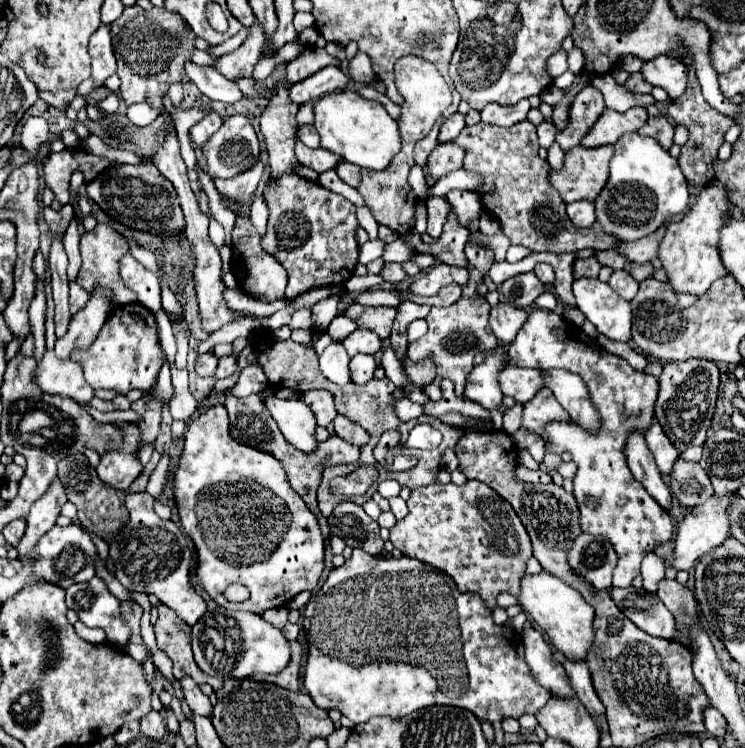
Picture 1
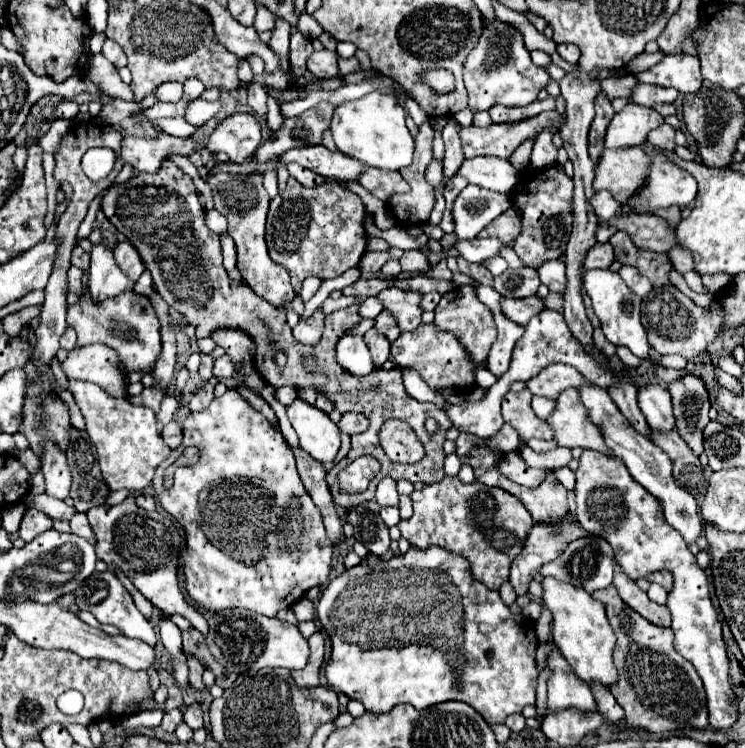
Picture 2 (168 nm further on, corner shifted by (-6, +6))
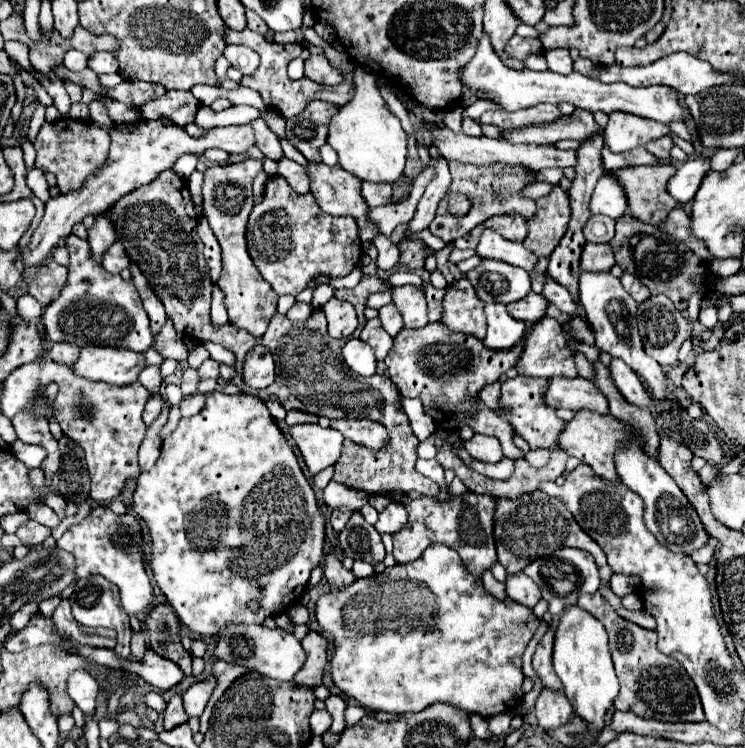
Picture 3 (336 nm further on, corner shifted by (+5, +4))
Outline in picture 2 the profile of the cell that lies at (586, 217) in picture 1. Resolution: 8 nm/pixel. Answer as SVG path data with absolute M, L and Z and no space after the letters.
M599 190L595 196L593 196L593 200L591 200L591 206L593 206L593 210L595 210L595 214L601 218L601 220L611 220L615 214L619 214L619 210L621 210L621 204L613 198L613 194L611 192L607 192L607 190Z

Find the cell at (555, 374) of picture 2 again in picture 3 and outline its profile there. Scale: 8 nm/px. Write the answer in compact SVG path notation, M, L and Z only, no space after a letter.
M550 378L544 392L544 402L550 408L588 408L598 414L608 414L604 394L584 378Z

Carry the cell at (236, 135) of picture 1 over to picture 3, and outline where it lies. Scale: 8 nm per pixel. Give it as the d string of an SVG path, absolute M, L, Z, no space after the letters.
M140 120L140 124L114 126L110 130L110 138L112 138L112 144L110 144L110 154L108 154L108 164L104 164L104 172L100 172L100 176L92 176L92 180L88 180L88 184L84 184L80 192L72 196L60 194L58 198L50 198L50 202L46 204L44 218L40 226L34 230L34 242L30 242L24 250L20 250L24 268L42 266L48 254L52 254L52 250L60 246L60 242L72 234L72 228L78 222L82 222L88 214L94 214L94 216L102 214L120 196L152 182L160 172L172 168L182 154L200 156L208 148L220 148L228 154L244 154L254 144L254 132L248 124L210 128L202 136L194 138L194 136L188 136L180 126L164 126L160 120L154 120L154 122Z

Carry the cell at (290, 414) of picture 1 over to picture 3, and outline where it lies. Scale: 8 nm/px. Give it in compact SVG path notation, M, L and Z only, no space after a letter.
M294 424L288 426L292 440L304 456L304 462L312 474L318 474L326 466L336 464L340 458L340 446L344 436L332 428L318 424Z

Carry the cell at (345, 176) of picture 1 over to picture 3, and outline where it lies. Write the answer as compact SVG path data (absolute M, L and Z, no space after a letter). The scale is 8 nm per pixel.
M362 182L362 198L370 208L374 206L386 206L390 204L392 186L390 184L378 184L378 182Z

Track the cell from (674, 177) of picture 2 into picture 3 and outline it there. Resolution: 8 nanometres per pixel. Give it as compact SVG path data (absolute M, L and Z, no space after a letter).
M696 158L696 160L686 160L676 174L672 176L672 180L668 180L668 194L678 200L680 204L686 204L694 198L696 188L700 186L700 180L704 176L704 172L708 172L710 166L706 164L706 160Z

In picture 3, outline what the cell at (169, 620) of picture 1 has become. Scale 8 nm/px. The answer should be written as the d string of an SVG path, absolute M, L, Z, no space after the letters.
M222 660L212 662L212 676L218 678L218 680L216 680L216 688L214 688L214 692L212 692L208 704L206 704L206 710L200 716L200 732L206 732L208 730L208 720L210 720L210 714L212 714L212 708L214 708L216 700L232 684L232 680L236 680L244 672L248 672L248 670L246 668L240 668L238 664L228 664L228 662L222 662Z

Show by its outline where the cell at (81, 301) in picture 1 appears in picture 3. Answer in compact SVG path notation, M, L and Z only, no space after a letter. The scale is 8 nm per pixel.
M50 260L48 264L38 268L30 284L30 294L46 308L46 304L52 304L60 296L60 290L66 284L66 276L68 276L68 268Z

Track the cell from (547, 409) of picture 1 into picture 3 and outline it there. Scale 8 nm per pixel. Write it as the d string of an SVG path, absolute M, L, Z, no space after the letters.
M582 408L582 410L576 410L574 418L564 424L562 432L558 434L556 446L560 450L564 450L568 456L576 456L584 464L592 466L592 470L598 476L608 478L608 480L618 480L616 468L614 468L614 448L618 448L618 444L626 438L630 438L630 436L628 436L628 428L624 428L624 424L612 420L612 416L602 416L602 414Z

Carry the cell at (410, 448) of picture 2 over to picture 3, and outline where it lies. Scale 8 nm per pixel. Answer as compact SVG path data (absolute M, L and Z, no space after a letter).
M342 418L342 420L330 420L330 428L338 430L344 438L372 450L380 450L388 446L388 432L380 422Z

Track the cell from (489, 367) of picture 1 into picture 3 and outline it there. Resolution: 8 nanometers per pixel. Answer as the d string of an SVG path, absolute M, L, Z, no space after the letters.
M484 304L484 312L488 318L488 332L484 338L484 346L490 350L510 350L512 346L516 346L522 336L524 336L524 322L520 320L512 320L512 316L508 316L506 306L504 304Z

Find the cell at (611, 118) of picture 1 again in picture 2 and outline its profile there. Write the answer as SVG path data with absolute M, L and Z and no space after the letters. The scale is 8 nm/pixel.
M627 104L611 120L605 136L605 146L613 150L627 146L641 146L641 142L647 140L647 134L661 124L663 124L663 116L653 108Z

